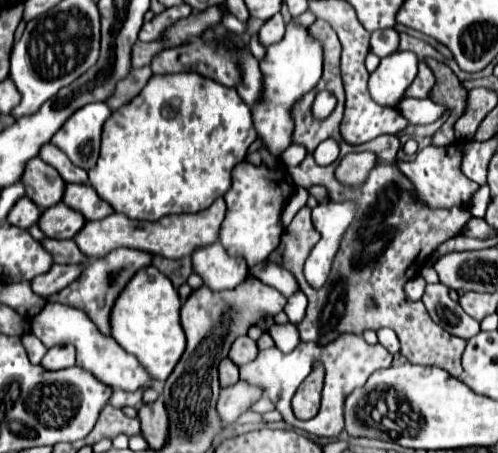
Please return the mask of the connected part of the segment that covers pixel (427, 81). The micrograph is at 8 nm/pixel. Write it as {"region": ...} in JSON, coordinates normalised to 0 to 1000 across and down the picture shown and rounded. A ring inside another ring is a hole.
{"region":[[[841,137],[841,159],[833,168],[833,177],[825,181],[825,190],[817,194],[813,212],[829,212],[829,216],[857,216],[865,194],[873,185],[873,168],[861,155],[861,146],[853,137]]]}

